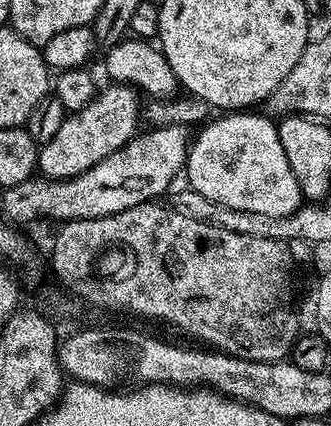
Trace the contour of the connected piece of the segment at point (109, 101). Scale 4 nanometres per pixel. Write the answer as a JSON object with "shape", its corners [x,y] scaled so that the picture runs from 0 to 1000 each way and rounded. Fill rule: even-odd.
{"shape":[[[329,202],[281,237],[260,242],[248,258],[211,265],[190,300],[154,319],[145,338],[121,345],[112,399],[151,423],[224,418],[299,385],[299,376],[335,366],[335,357],[381,343],[417,305],[411,216],[390,202]]]}

